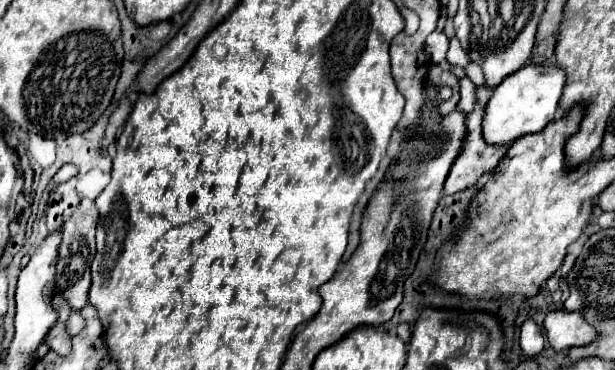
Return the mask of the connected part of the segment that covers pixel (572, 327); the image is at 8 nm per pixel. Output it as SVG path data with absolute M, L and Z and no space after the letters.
M564 308L550 312L544 320L544 328L554 350L586 346L598 338L596 328L586 322L582 312L568 312Z

